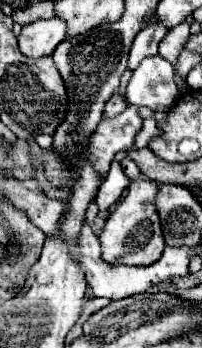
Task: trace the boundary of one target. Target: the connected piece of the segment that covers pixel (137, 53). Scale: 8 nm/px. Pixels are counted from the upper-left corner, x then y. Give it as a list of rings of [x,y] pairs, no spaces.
[[[152,20],[146,28],[142,28],[142,32],[138,32],[138,36],[134,38],[134,44],[130,48],[128,68],[134,70],[146,56],[158,54],[158,44],[168,32],[170,32],[170,28],[156,22],[156,20]]]

